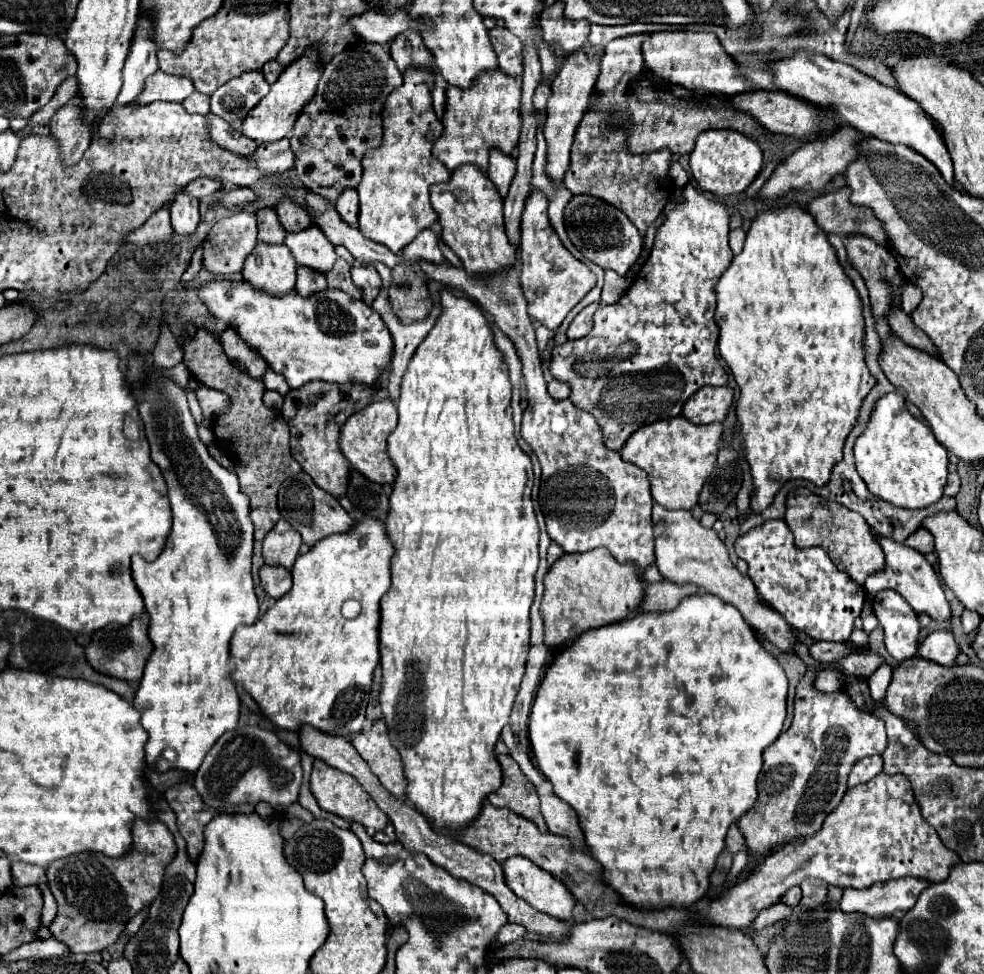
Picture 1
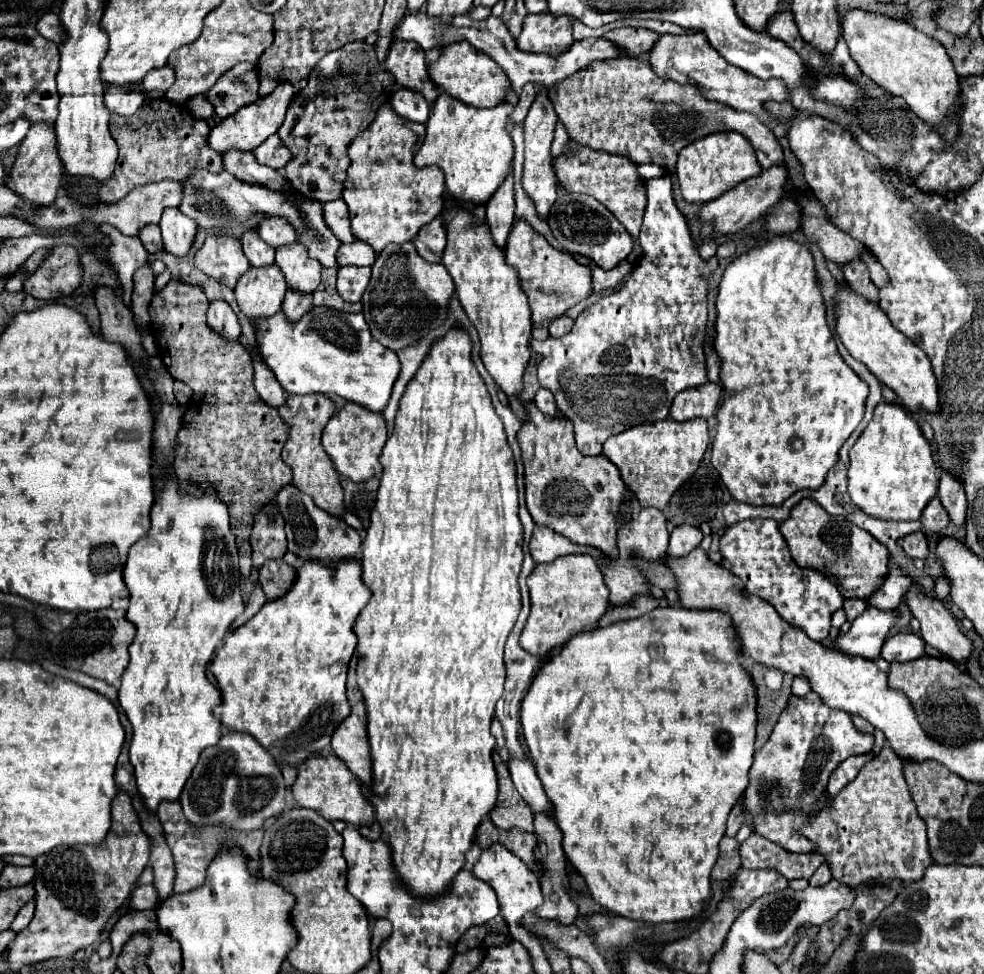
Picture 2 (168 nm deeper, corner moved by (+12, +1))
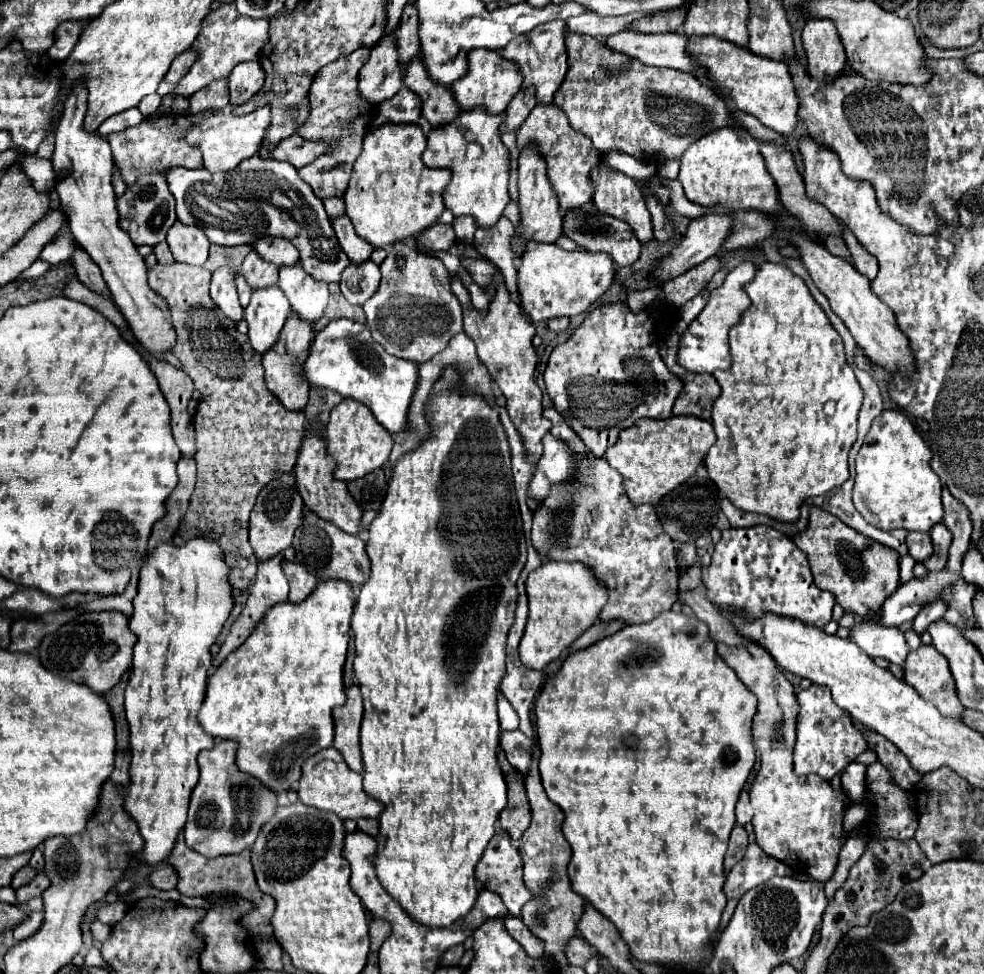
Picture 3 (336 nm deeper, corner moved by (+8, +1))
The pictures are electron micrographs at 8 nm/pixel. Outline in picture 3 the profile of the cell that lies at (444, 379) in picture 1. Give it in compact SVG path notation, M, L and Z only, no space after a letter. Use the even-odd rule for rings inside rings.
M448 367L448 371L444 371L444 379L440 379L440 383L432 387L432 395L426 403L426 419L432 429L432 435L424 439L424 443L420 443L420 447L416 447L412 455L400 455L400 463L396 463L386 489L382 509L368 529L366 553L370 557L372 569L368 581L362 585L362 591L358 595L356 611L352 617L352 633L356 643L354 675L360 683L364 697L364 719L360 731L364 759L364 791L376 801L384 803L384 811L380 815L376 873L384 889L402 905L404 911L408 911L408 915L430 927L448 927L458 917L466 915L476 901L478 887L474 879L474 867L494 835L498 813L506 805L506 783L496 759L500 745L496 695L504 679L506 635L508 627L512 627L516 611L516 579L526 563L526 541L510 469L512 455L498 411L488 405L484 395L460 395L460 379L456 379L456 371Z

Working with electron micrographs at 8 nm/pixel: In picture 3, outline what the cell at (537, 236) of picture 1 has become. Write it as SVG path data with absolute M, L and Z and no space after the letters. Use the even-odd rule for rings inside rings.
M528 241L518 265L518 295L524 313L536 321L574 317L596 303L614 281L614 263L606 253L564 251L558 245Z

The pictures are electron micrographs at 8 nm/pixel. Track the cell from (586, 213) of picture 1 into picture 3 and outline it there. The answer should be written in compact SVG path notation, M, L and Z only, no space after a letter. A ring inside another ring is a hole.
M588 201L586 205L576 207L572 211L566 211L562 227L564 227L566 237L570 237L572 241L576 241L578 245L586 247L592 253L608 253L618 267L632 265L640 255L640 241L636 239L634 231L628 227L628 223L616 221L614 217L600 213L592 201Z

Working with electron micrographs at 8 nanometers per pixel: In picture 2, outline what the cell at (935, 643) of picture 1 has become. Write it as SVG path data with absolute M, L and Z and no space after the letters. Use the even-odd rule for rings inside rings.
M896 633L882 645L880 657L888 663L906 663L924 655L924 641L914 633Z

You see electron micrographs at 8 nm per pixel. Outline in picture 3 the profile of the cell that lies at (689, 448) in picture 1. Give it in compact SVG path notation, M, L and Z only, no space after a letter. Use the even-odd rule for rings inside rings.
M668 417L668 419L640 419L632 427L620 431L618 441L606 449L604 459L612 469L624 477L624 489L634 505L656 505L668 491L688 481L704 455L714 445L716 435L710 421L700 417Z

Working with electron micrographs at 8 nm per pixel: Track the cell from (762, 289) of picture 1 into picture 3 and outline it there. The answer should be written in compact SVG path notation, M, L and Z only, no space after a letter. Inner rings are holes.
M762 263L754 275L754 279L744 285L746 295L752 299L752 305L748 311L744 311L742 319L738 325L734 325L730 329L730 355L732 355L732 367L728 371L716 371L714 377L722 387L722 395L714 401L714 409L712 409L712 425L716 431L716 443L714 447L710 447L704 463L708 467L708 475L710 479L716 483L716 487L742 511L748 513L762 513L762 515L770 515L778 521L796 521L798 519L798 507L806 497L814 497L814 495L824 495L830 489L842 485L848 479L848 451L856 441L856 429L858 429L858 413L860 413L860 403L862 403L862 391L860 385L856 383L854 371L850 369L850 365L846 363L846 355L844 355L844 343L842 337L834 331L834 327L830 325L826 313L822 311L822 307L814 301L814 297L810 295L810 289L806 287L806 283L794 275L786 265L782 263ZM832 401L834 403L834 413L828 415L824 411L824 405Z

